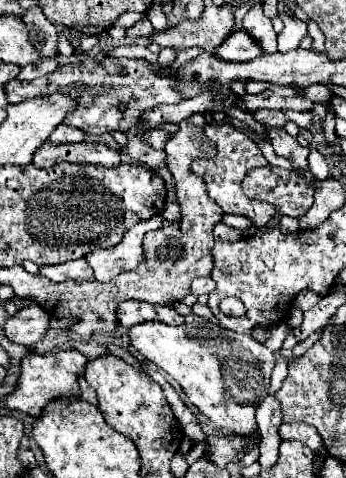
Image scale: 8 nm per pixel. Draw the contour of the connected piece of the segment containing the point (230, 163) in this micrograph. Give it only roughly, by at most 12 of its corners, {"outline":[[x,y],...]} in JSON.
{"outline":[[208,124],[212,160],[192,170],[226,212],[264,226],[274,206],[244,196],[250,168],[266,166],[258,144],[230,124]]}

